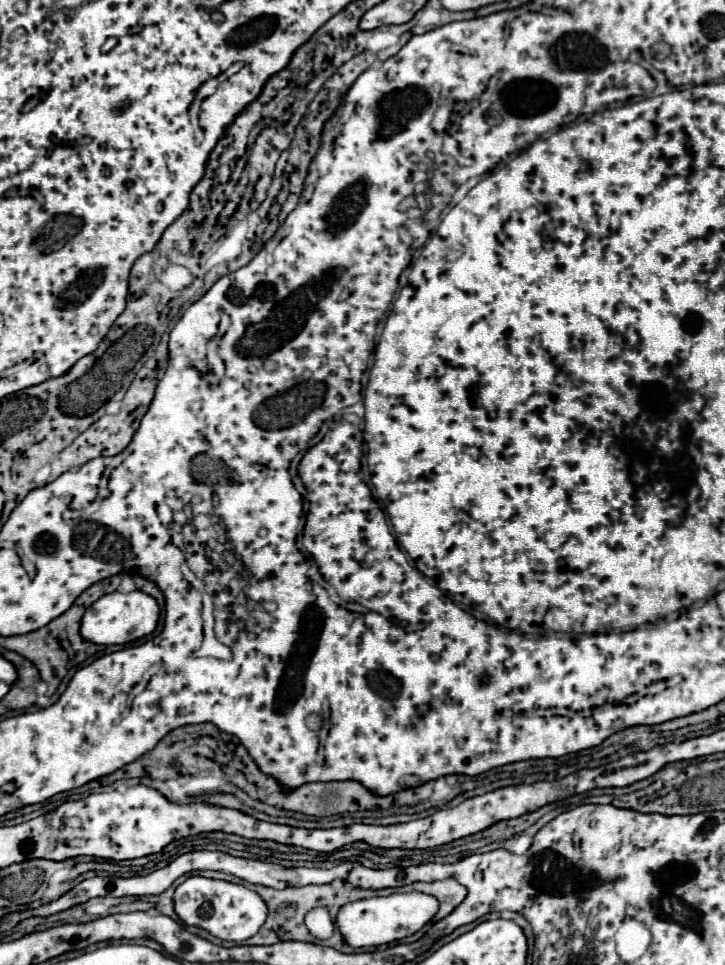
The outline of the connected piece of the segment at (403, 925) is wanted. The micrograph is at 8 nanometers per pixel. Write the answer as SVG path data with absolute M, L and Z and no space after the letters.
M419 891L393 893L387 897L359 899L343 905L343 909L339 909L337 913L335 925L341 931L347 945L355 949L377 947L377 945L387 945L417 933L425 923L429 923L435 917L437 911L439 911L439 901L435 901L435 897L431 895L425 895Z

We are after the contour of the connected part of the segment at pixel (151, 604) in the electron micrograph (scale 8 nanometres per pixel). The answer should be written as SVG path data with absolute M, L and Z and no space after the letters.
M115 591L103 595L85 611L81 619L81 637L97 645L125 645L153 633L157 627L157 619L159 619L159 605L151 595L143 591L131 591L131 593Z

